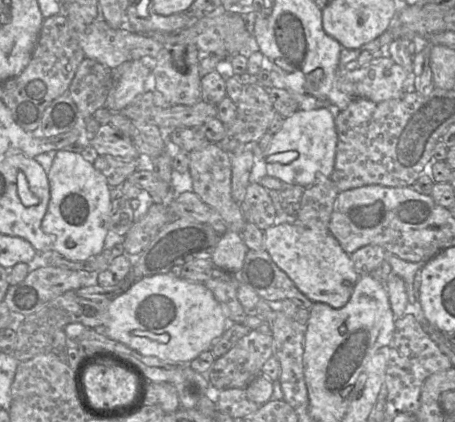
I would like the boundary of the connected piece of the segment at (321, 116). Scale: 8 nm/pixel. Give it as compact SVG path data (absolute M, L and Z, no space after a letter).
M320 107L309 111L297 110L284 118L281 129L272 135L269 148L264 153L267 175L285 184L305 188L317 181L330 179L338 139L335 115L326 107Z

